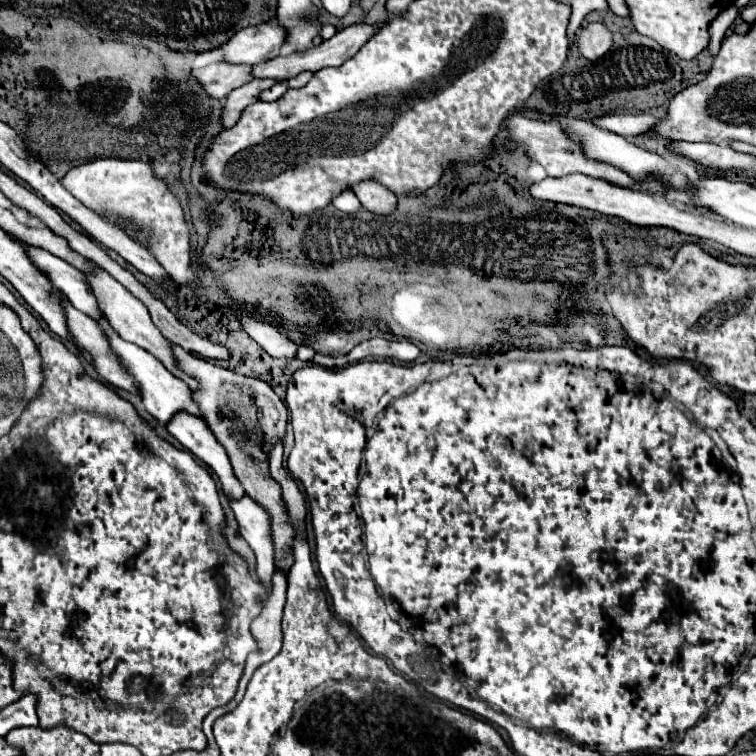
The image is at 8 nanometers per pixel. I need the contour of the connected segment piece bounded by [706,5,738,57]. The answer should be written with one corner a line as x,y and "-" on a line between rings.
728,5
712,23
710,23
710,27
708,27
708,33
710,33
710,43
708,43
708,47
706,47
706,51
712,55
712,57
716,57
718,55
718,49
720,49
720,43
722,43
722,39
724,39
724,35
726,35
726,31
728,31
728,27
734,23
734,19
736,19
736,15
738,15
738,9
734,7
734,5

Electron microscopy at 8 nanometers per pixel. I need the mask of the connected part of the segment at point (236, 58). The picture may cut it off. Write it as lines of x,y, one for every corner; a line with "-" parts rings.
260,23
238,31
230,41
214,47
214,51
222,51
222,63
254,65
276,57
284,37
284,29
278,25

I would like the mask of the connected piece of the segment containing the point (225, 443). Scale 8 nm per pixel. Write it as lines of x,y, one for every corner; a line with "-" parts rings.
172,345
172,355
176,357
176,367
184,371
188,377
198,381
198,389
190,391
196,401
202,419
212,429
216,441
226,449
232,469
236,471
238,481
244,485
246,493
256,499
260,505
268,509
272,515
272,537
276,547
276,567
288,571
292,565
292,525
286,519
284,505
280,501
280,485
268,473
268,459
272,445
282,441
288,425
288,409
284,401
274,393
274,389
256,377
246,377
236,371
218,367
208,363
206,359
198,359
196,355
180,349
180,345

